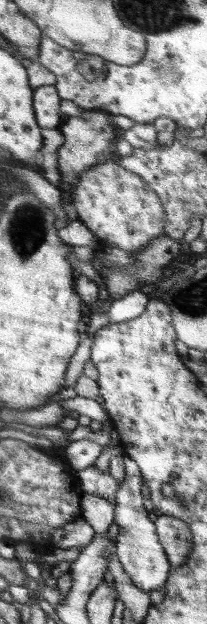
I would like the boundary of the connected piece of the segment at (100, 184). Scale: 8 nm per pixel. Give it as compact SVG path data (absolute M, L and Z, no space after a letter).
M115 158L98 163L81 174L72 200L83 222L98 241L99 254L106 249L118 248L134 255L146 250L154 239L166 236L166 209L158 193L137 176L117 163Z

